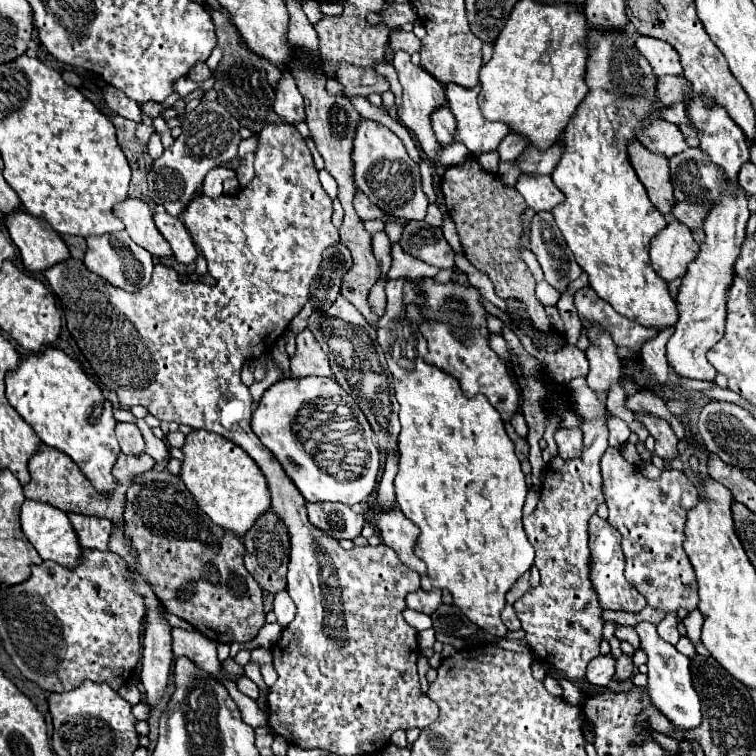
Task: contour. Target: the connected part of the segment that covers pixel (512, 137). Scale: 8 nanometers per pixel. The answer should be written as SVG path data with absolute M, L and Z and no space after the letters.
M510 133L502 139L500 147L498 147L498 153L500 153L500 159L502 161L514 161L522 155L522 151L526 149L528 141L522 137L522 135L516 135L516 133Z

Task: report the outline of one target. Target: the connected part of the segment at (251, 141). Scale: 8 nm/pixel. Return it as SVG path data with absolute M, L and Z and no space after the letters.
M252 135L248 139L242 140L238 147L238 158L243 158L247 153L255 153L258 148L259 137Z

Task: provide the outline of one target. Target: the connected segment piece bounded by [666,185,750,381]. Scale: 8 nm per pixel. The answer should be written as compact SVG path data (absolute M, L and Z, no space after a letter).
M734 185L724 189L720 201L708 211L704 219L704 241L700 245L698 257L688 265L688 273L682 277L682 285L676 297L678 323L674 325L674 335L666 345L668 365L680 377L714 381L716 369L706 361L706 353L722 339L724 321L726 321L726 293L732 285L734 261L740 253L740 243L746 237L746 221L750 217L748 211L748 195L742 187Z

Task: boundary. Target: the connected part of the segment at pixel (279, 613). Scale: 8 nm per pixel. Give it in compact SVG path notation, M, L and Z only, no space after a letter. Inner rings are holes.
M280 591L274 597L274 613L278 617L280 627L286 627L288 623L292 623L294 615L296 615L296 605L294 605L294 601L290 599L290 595L286 591Z

